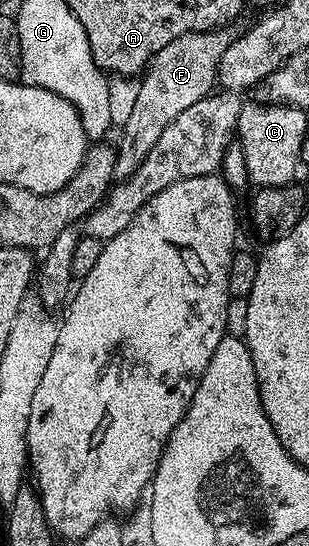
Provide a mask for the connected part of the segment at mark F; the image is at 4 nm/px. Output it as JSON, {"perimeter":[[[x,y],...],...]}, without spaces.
{"perimeter":[[[226,28],[193,30],[172,40],[172,44],[164,44],[164,48],[156,52],[138,82],[136,104],[132,113],[120,128],[122,139],[116,142],[115,179],[121,180],[136,172],[164,128],[167,128],[184,108],[189,108],[202,97],[208,97],[215,89],[220,60],[232,41],[232,34],[228,31]]]}

